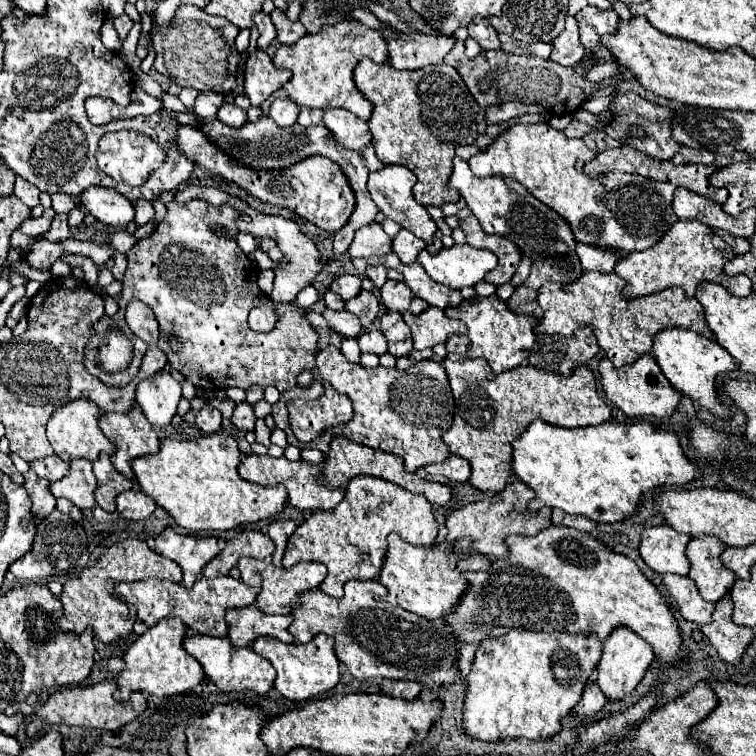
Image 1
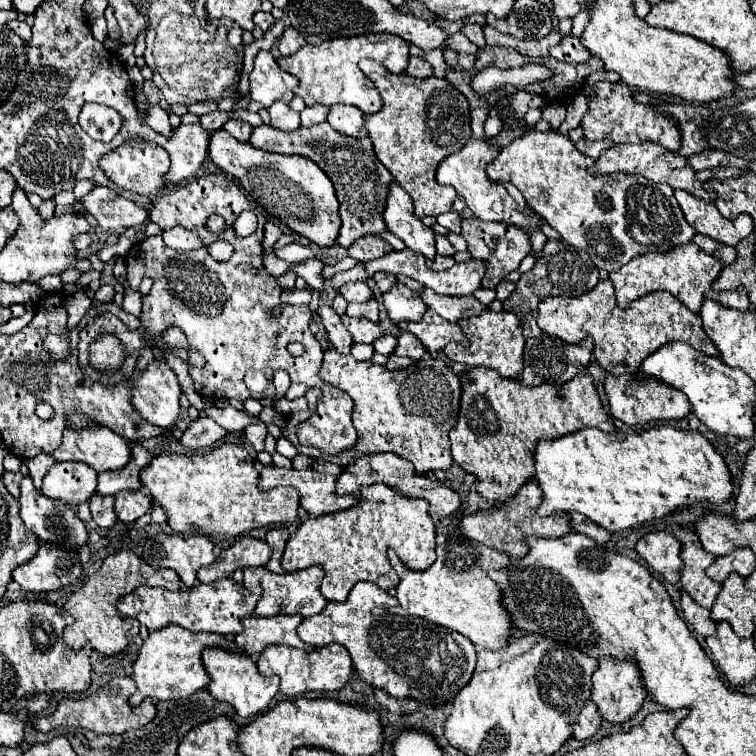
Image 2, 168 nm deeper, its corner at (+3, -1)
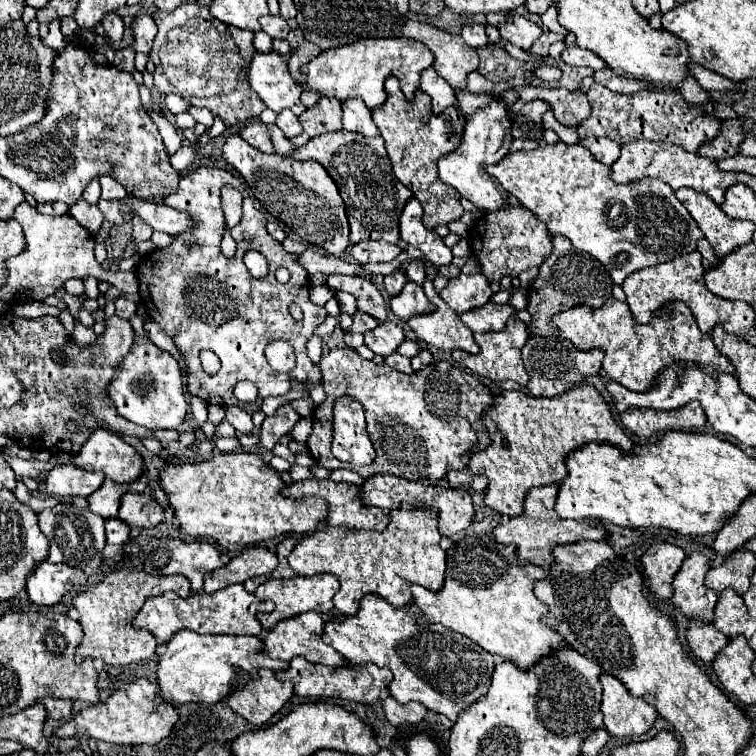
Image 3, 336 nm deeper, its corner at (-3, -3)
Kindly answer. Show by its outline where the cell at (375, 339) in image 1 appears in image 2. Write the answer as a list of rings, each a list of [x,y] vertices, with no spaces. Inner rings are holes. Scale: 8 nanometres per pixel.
[[[382,335],[382,337],[378,337],[378,341],[374,341],[376,353],[382,353],[382,355],[390,355],[396,345],[398,345],[398,341],[394,335]]]

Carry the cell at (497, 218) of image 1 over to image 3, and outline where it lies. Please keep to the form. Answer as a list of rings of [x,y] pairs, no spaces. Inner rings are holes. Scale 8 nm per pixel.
[[[502,99],[492,101],[490,105],[474,111],[472,115],[466,115],[462,143],[458,145],[458,149],[454,149],[452,153],[444,155],[438,161],[440,179],[452,185],[462,197],[470,199],[480,211],[490,213],[490,211],[498,211],[506,207],[508,193],[504,193],[504,187],[498,185],[498,181],[494,181],[492,175],[486,173],[486,167],[492,163],[498,163],[508,153],[510,143],[512,143],[512,135],[510,135],[508,107]]]

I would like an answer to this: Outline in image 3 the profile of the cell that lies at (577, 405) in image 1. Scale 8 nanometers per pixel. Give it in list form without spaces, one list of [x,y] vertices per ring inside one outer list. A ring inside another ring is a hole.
[[[582,385],[578,389],[572,389],[568,393],[550,397],[550,399],[540,399],[540,397],[526,397],[522,391],[504,391],[494,397],[494,405],[484,413],[484,425],[492,437],[492,443],[488,449],[478,451],[472,455],[468,469],[472,473],[482,473],[488,477],[490,485],[486,489],[486,507],[500,515],[508,517],[518,517],[524,511],[524,497],[532,487],[548,485],[562,481],[568,475],[566,469],[566,457],[582,447],[584,443],[608,443],[614,447],[620,447],[622,451],[632,451],[632,441],[630,437],[618,427],[614,421],[610,407],[602,399],[602,395],[592,387],[592,385]]]

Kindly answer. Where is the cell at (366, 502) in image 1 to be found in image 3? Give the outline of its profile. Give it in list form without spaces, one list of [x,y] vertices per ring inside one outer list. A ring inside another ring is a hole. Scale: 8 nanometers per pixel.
[[[402,507],[390,513],[388,531],[340,531],[338,527],[322,527],[304,537],[288,557],[288,565],[296,575],[332,573],[340,581],[334,597],[334,607],[342,615],[356,615],[364,595],[374,593],[384,597],[394,607],[412,603],[410,585],[422,585],[430,591],[440,591],[444,585],[446,553],[440,547],[438,511]]]

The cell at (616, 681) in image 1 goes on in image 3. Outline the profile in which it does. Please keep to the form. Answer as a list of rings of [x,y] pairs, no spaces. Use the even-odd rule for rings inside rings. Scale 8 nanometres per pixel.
[[[604,673],[600,675],[600,683],[604,687],[604,699],[602,699],[602,715],[604,715],[604,725],[610,737],[638,737],[644,735],[656,721],[656,709],[648,705],[644,699],[634,699],[628,695],[628,689],[612,675]]]

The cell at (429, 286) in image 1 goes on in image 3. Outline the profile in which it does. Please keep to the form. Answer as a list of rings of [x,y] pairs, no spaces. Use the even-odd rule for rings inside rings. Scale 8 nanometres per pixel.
[[[486,303],[484,307],[478,307],[476,311],[470,311],[468,315],[460,315],[460,319],[476,333],[476,331],[502,331],[506,321],[516,313],[510,305],[496,305]]]

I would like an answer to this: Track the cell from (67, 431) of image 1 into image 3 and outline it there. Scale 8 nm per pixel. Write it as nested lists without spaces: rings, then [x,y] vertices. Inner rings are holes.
[[[104,427],[92,431],[80,453],[74,455],[74,465],[86,471],[100,471],[116,483],[132,483],[146,469],[138,451]]]

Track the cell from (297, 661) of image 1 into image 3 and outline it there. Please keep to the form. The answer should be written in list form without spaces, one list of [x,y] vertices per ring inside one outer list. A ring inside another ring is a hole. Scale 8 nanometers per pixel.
[[[296,657],[290,661],[290,667],[284,671],[284,677],[294,683],[294,693],[300,697],[340,697],[346,701],[356,701],[364,705],[378,703],[388,689],[392,681],[392,671],[388,667],[376,667],[376,665],[358,665],[358,667],[324,667],[324,665],[312,665],[302,657]]]

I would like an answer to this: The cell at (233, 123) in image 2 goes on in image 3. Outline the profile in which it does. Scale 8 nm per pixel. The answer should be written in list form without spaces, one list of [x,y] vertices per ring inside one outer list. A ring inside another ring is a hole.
[[[252,123],[252,125],[244,127],[240,131],[240,137],[244,141],[248,141],[252,147],[260,149],[262,153],[274,153],[272,141],[270,141],[270,133],[268,133],[268,129],[266,129],[264,123]]]

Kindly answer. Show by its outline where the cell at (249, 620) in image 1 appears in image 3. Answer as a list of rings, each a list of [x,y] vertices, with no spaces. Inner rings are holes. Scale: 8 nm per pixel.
[[[308,611],[308,613],[300,613],[288,621],[282,621],[278,627],[274,627],[272,631],[268,631],[262,639],[266,643],[266,653],[270,657],[282,659],[282,661],[290,661],[292,657],[300,655],[304,659],[308,659],[310,663],[320,663],[320,665],[328,665],[328,667],[344,667],[348,665],[346,659],[330,645],[326,645],[322,641],[322,633],[324,633],[324,625],[334,621],[338,615],[336,613],[318,613],[318,611]]]

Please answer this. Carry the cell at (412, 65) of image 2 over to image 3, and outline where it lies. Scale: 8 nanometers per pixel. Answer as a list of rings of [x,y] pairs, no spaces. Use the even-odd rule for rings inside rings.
[[[428,67],[428,71],[424,71],[420,89],[432,97],[434,111],[444,111],[452,105],[458,107],[458,99],[454,95],[452,87],[448,87],[448,83],[444,83],[444,79],[440,79],[440,75],[436,75],[434,67]]]

